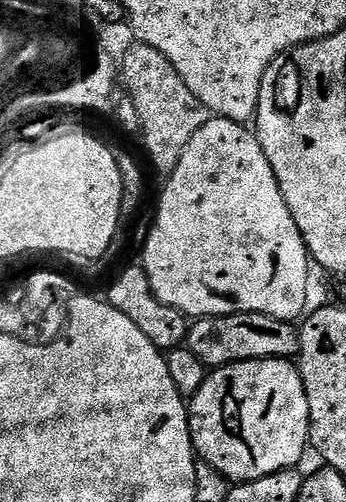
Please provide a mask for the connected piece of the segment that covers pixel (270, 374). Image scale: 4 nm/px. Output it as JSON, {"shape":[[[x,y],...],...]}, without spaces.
{"shape":[[[271,357],[239,361],[233,365],[223,365],[221,369],[213,369],[187,406],[192,448],[196,450],[200,461],[218,467],[218,471],[222,471],[229,482],[253,481],[283,469],[297,468],[304,452],[309,452],[310,407],[302,375],[291,360]]]}

